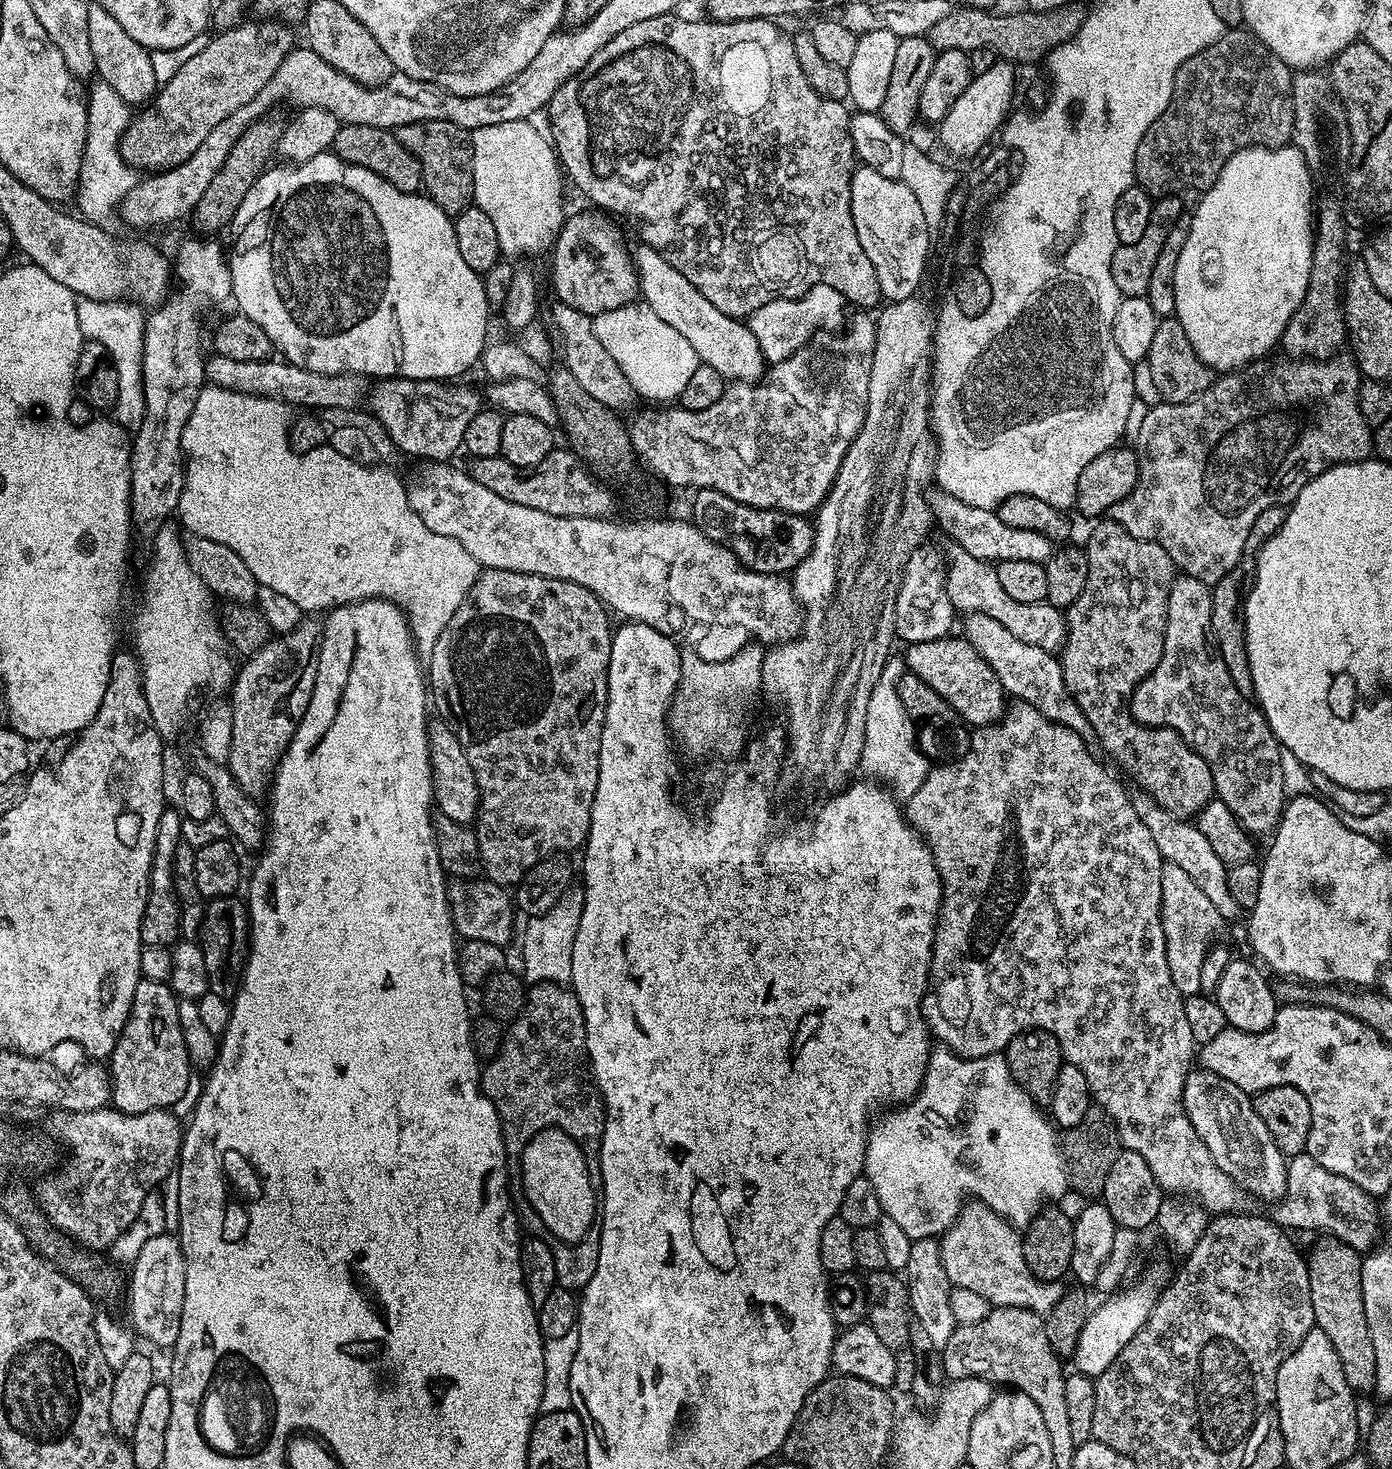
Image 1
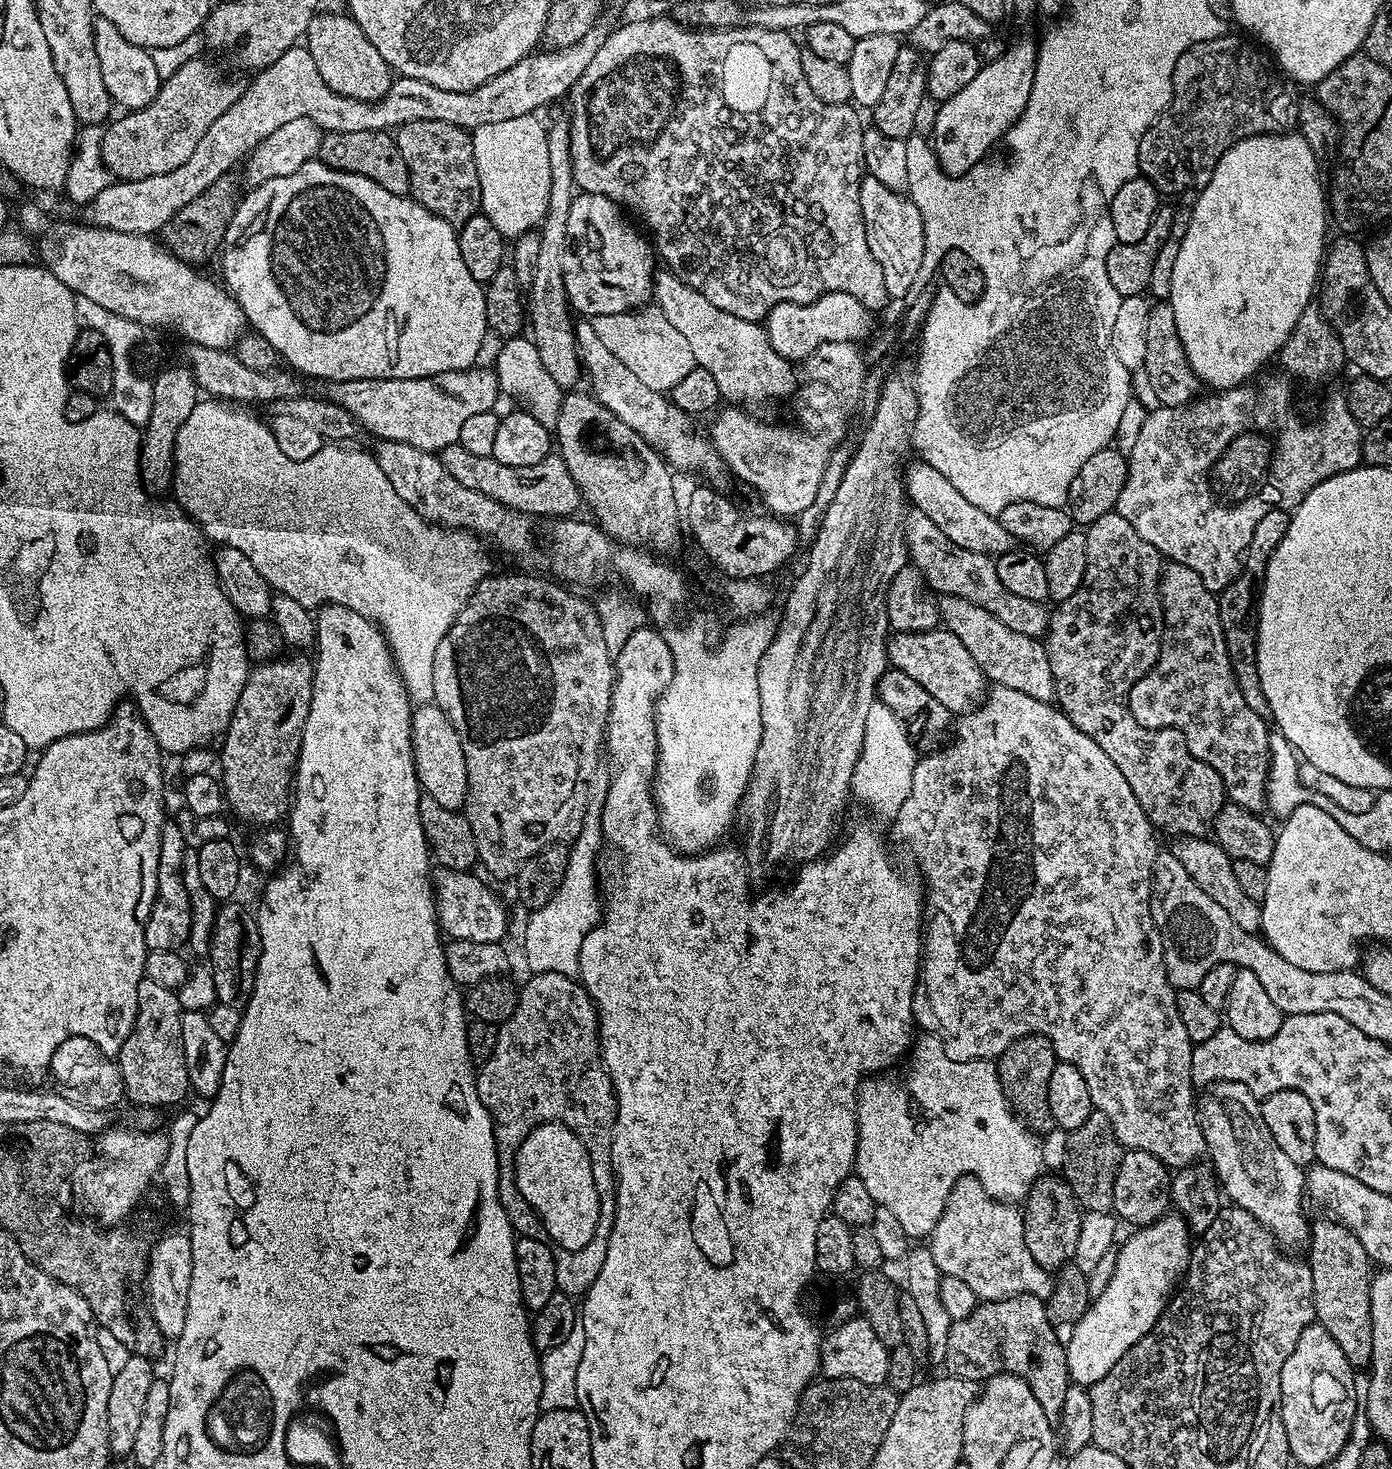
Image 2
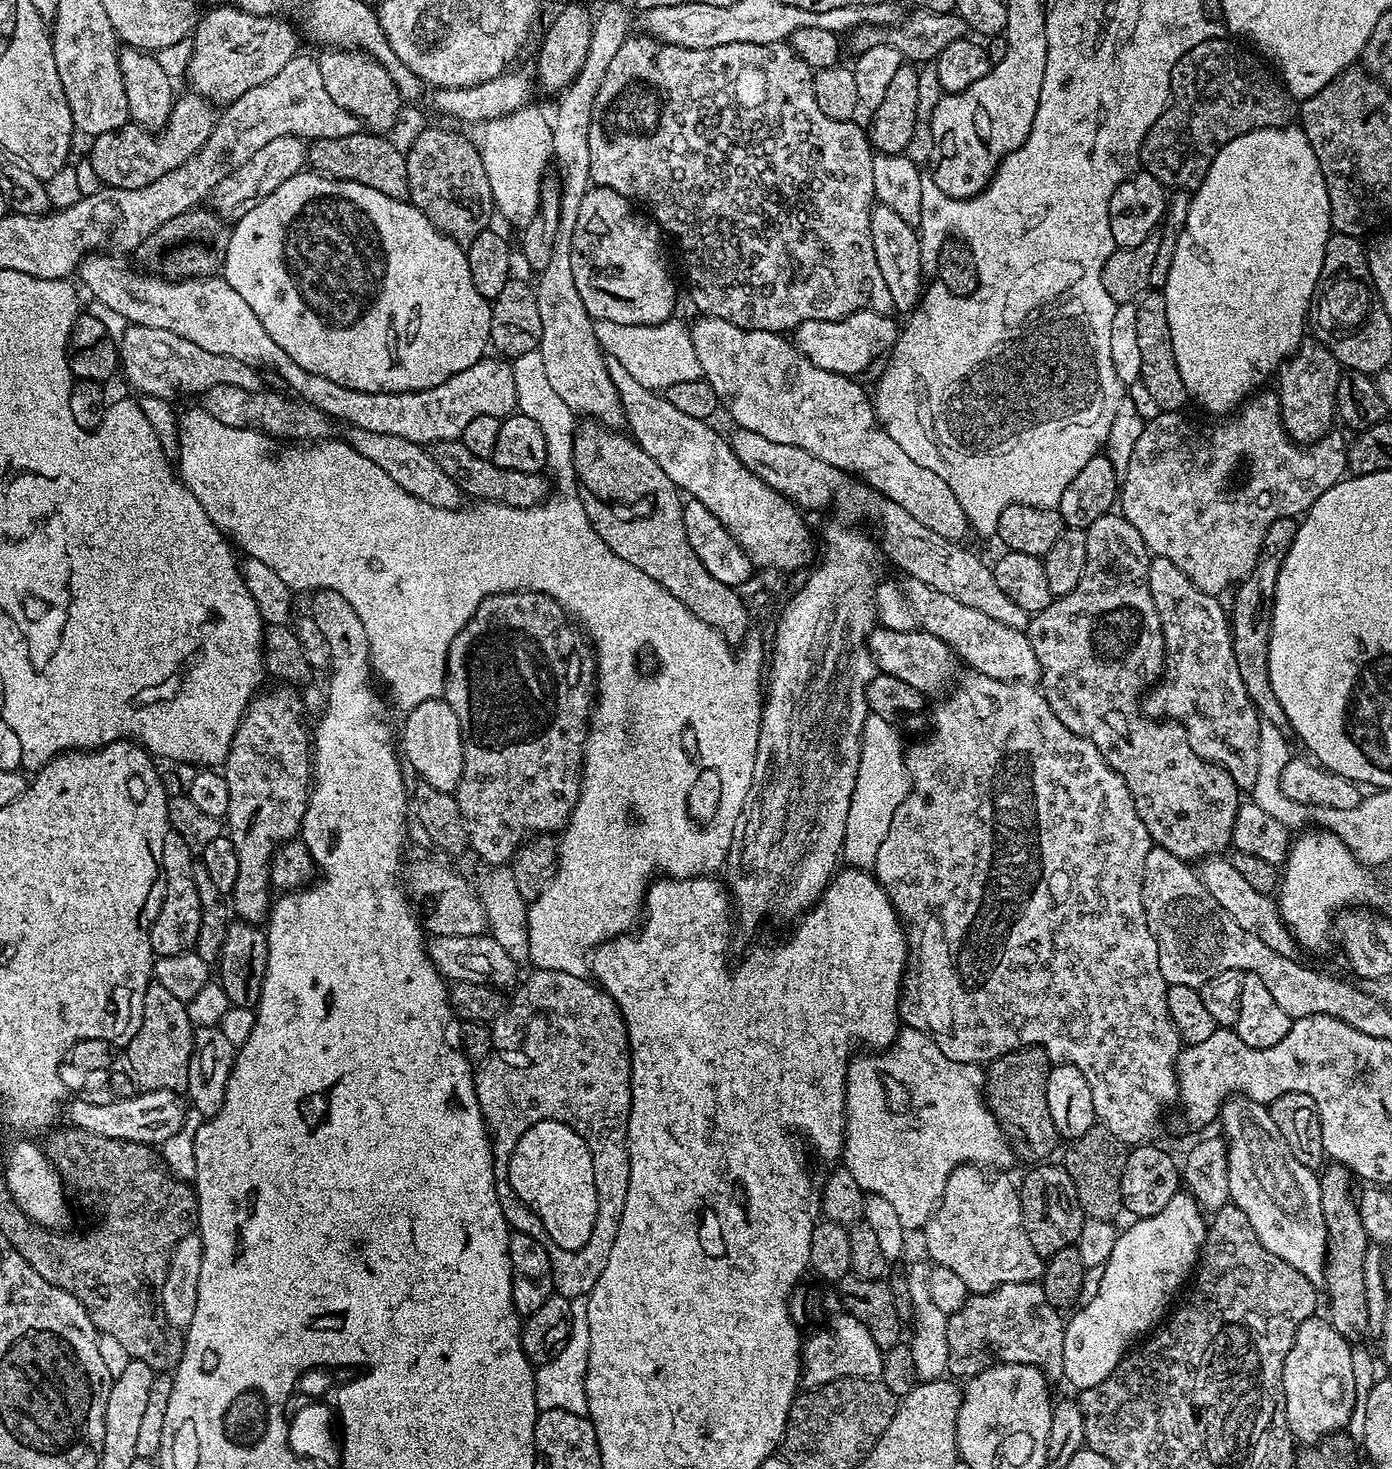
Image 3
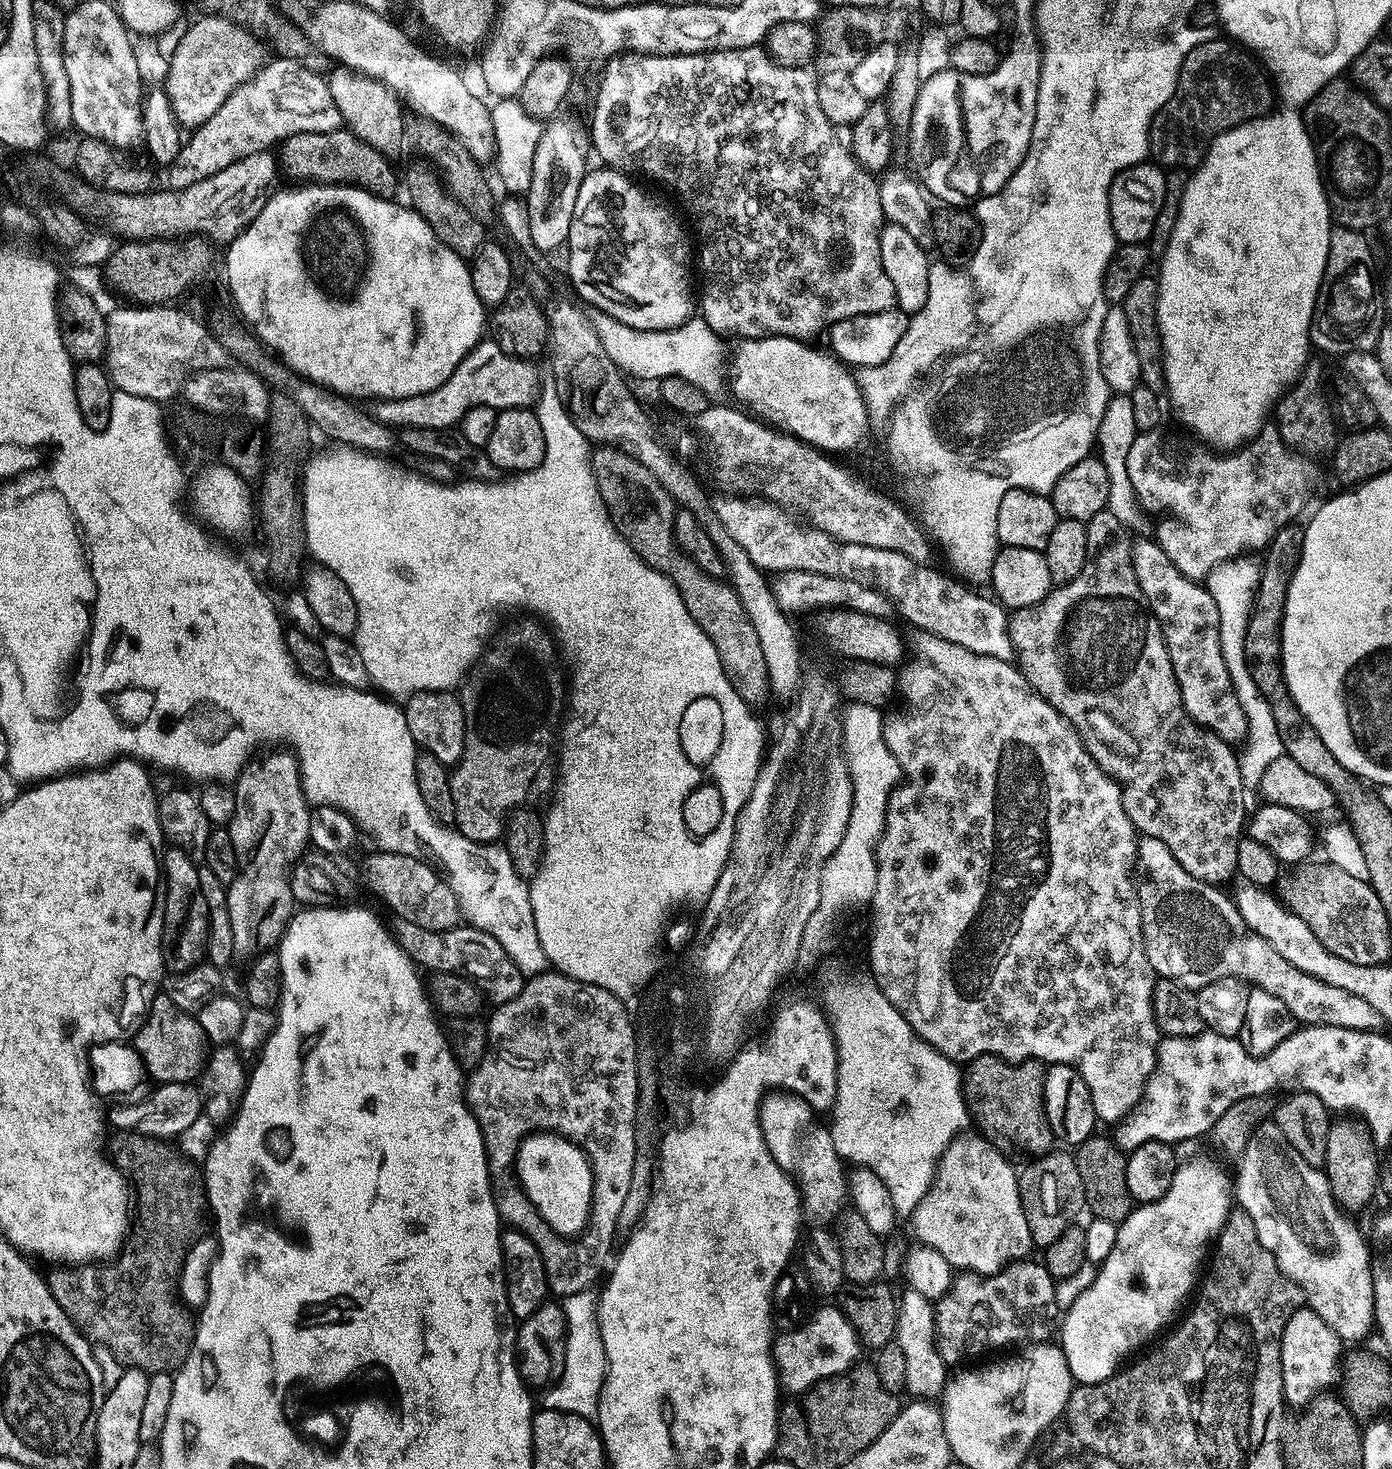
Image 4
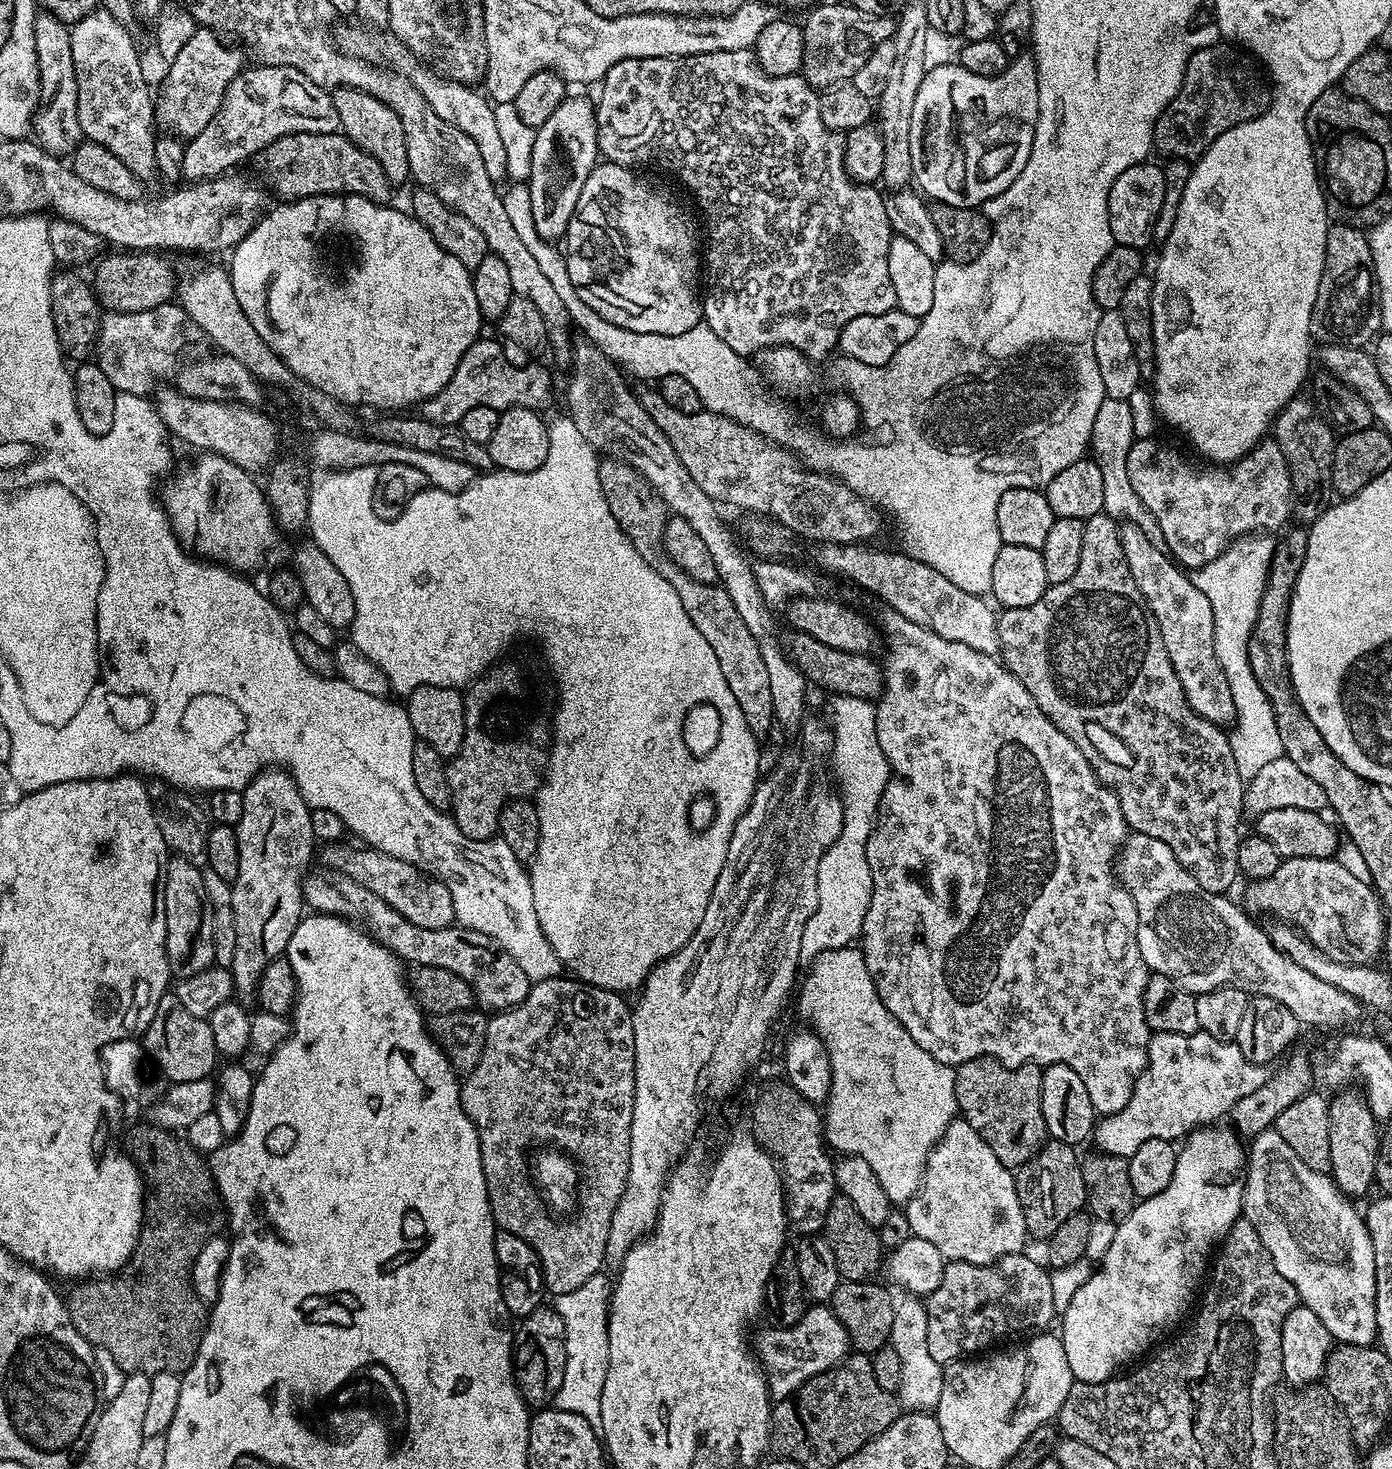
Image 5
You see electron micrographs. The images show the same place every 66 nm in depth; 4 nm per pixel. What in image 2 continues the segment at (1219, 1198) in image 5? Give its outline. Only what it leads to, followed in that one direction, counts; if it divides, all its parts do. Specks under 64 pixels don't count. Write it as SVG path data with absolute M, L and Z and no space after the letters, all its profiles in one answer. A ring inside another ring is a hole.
M1165 1214L1133 1232L1124 1245L1119 1245L1114 1274L1106 1290L1094 1297L1066 1342L1068 1379L1073 1384L1094 1386L1106 1378L1114 1362L1155 1326L1188 1271L1194 1240L1183 1216Z

